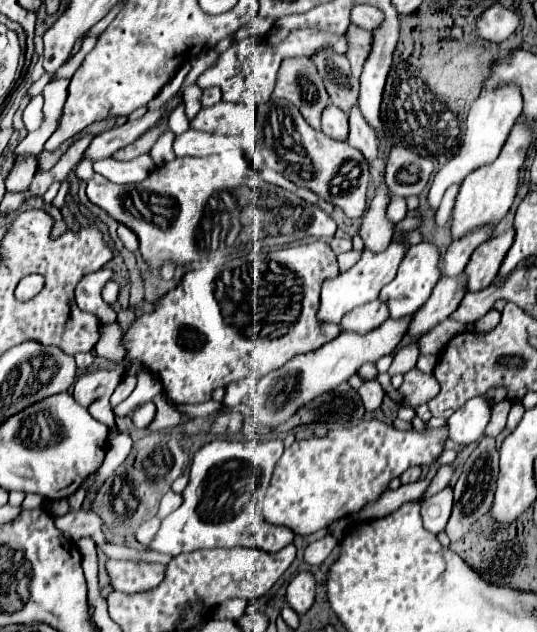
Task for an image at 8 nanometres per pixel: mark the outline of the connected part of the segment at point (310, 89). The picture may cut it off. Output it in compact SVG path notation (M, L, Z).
M288 57L278 69L274 97L292 101L304 119L320 129L320 111L330 103L330 97L320 81L316 65L308 57Z

